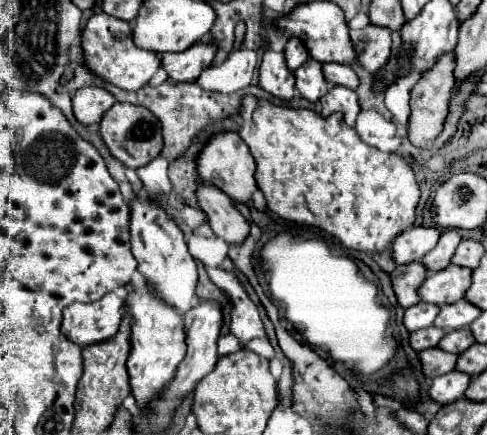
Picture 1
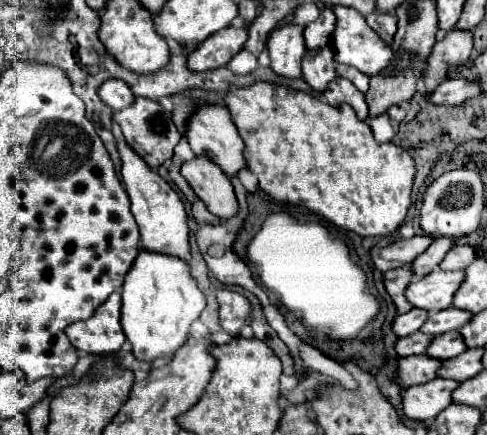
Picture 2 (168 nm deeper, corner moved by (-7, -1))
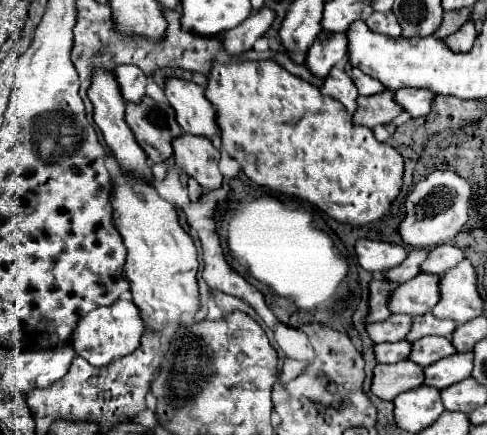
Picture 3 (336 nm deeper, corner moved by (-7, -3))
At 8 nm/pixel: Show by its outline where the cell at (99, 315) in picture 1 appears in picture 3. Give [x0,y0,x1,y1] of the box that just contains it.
[71,299,145,367]

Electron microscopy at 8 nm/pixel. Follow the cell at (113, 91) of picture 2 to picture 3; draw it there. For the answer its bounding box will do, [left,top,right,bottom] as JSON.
[113,65,147,103]

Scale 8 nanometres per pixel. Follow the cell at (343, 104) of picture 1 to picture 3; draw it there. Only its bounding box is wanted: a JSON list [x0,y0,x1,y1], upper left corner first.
[321,67,357,113]

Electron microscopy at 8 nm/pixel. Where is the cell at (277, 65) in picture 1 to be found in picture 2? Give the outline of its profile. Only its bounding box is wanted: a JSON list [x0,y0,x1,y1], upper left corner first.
[267,23,305,77]

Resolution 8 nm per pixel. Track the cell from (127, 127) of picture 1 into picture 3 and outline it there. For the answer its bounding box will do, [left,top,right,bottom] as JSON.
[125,97,183,163]

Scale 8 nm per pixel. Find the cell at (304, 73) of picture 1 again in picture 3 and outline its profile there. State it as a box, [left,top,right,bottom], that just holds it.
[305,33,347,79]

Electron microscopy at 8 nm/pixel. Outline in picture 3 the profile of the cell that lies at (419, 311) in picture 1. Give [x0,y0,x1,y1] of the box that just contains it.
[367,315,413,343]

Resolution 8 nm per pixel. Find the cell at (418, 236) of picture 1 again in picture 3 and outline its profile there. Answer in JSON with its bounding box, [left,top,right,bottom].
[355,239,409,273]

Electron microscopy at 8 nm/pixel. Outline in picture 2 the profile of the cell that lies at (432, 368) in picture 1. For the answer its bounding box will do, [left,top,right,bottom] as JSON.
[397,355,439,389]

